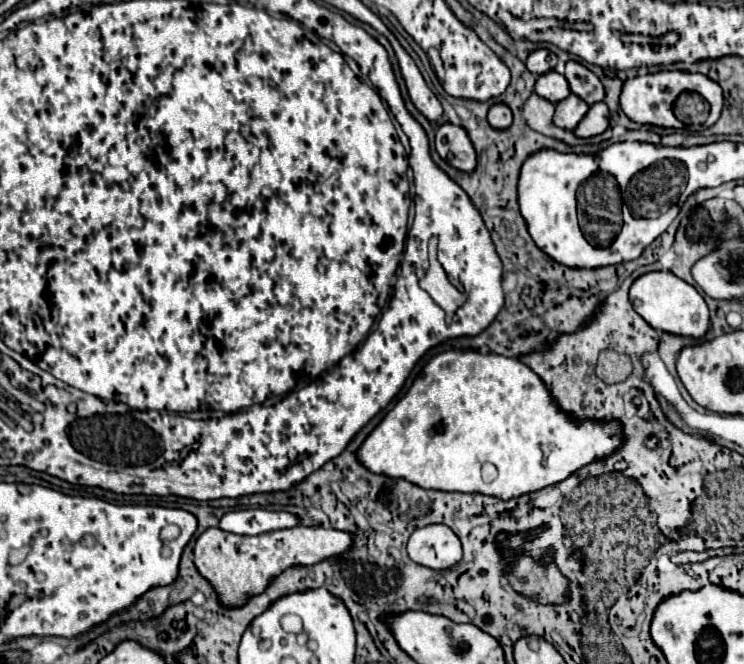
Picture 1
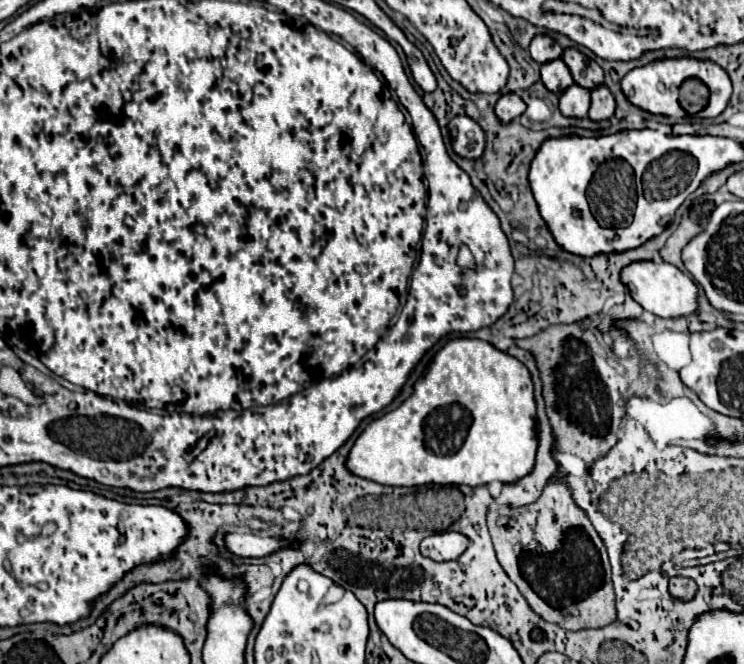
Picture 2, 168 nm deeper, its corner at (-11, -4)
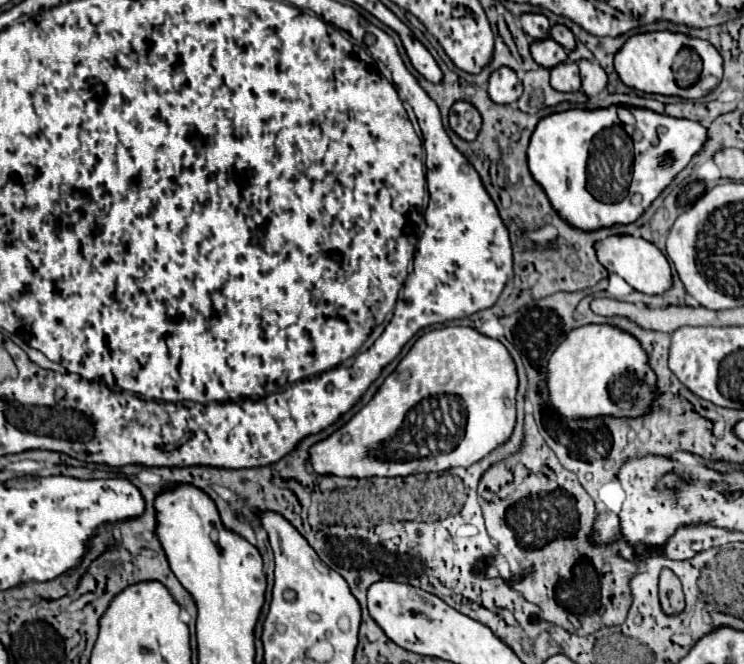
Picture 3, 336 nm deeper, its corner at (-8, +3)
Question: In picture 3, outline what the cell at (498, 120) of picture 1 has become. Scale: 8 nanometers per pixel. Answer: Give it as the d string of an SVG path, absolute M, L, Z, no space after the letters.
M501 66L489 76L489 96L497 104L513 104L523 94L521 80L517 78L515 70Z

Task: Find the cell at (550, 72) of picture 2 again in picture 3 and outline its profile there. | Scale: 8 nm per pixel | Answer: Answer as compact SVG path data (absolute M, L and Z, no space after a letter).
M553 38L533 40L531 42L531 56L543 68L553 68L553 64L559 64L561 60L567 60L565 48L559 42L555 42Z

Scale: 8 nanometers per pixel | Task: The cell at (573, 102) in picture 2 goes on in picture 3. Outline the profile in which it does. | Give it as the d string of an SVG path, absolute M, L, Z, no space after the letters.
M565 60L551 68L551 86L559 92L577 92L581 88L579 68L575 62Z

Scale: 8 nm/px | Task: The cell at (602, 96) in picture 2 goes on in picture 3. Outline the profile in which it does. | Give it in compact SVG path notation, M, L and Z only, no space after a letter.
M579 60L579 68L581 68L583 90L585 90L587 96L597 96L599 92L605 90L605 86L607 86L607 74L605 74L605 70L597 62Z

